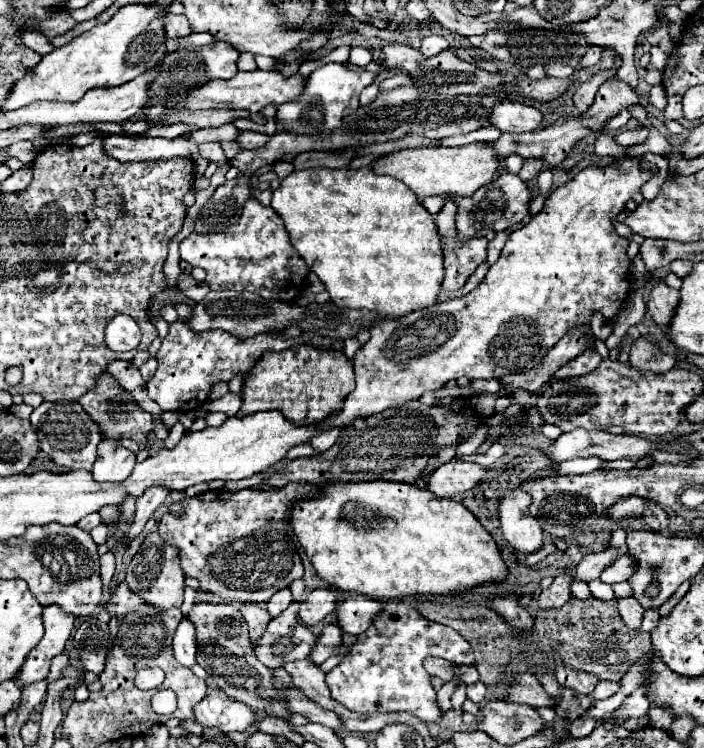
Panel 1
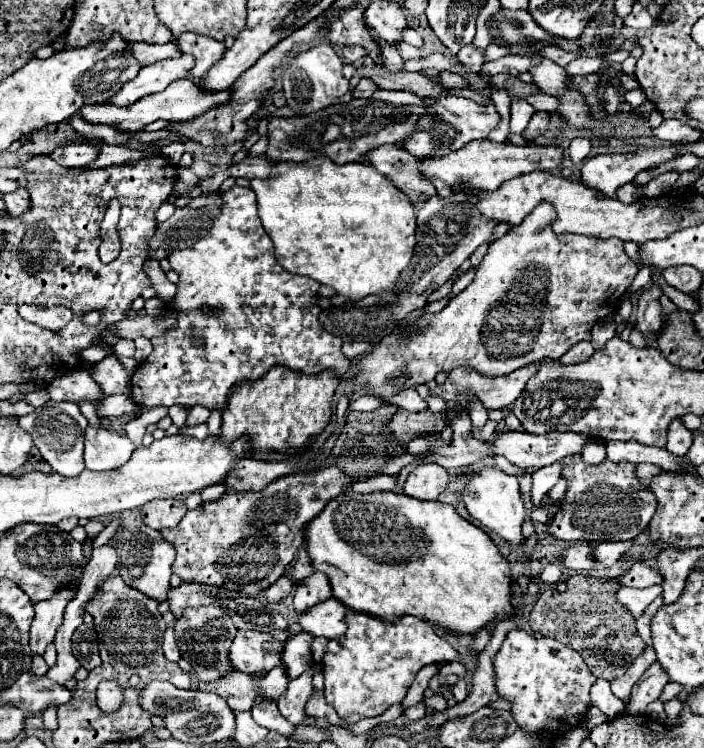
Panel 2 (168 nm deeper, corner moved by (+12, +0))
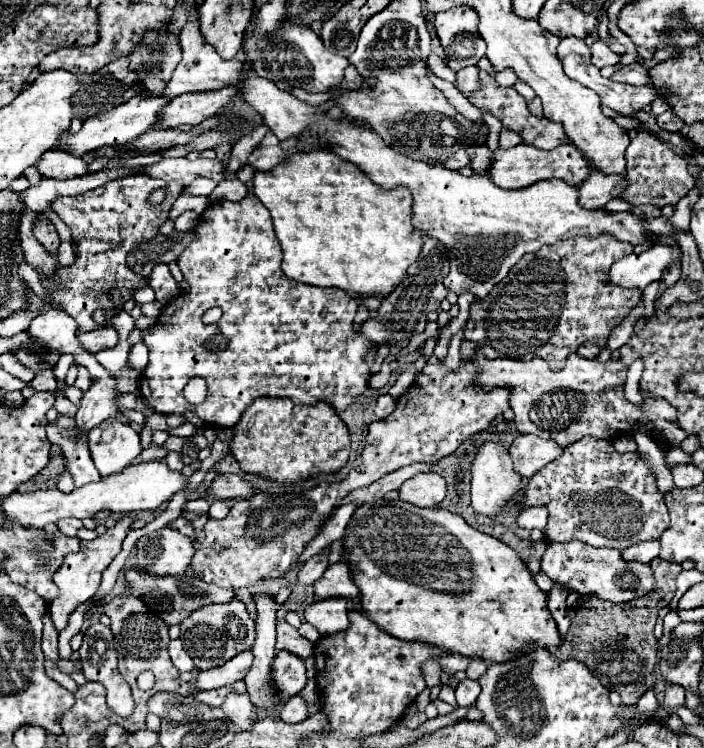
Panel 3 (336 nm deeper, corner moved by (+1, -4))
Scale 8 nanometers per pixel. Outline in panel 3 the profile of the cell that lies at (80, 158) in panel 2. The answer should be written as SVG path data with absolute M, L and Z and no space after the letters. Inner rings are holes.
M59 148L47 150L39 158L35 168L41 174L41 178L53 178L53 180L69 180L87 174L87 162L83 162L79 156L63 154L63 150Z

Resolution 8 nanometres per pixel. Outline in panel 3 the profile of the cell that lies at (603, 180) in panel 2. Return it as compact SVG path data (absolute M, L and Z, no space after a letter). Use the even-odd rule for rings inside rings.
M593 172L587 178L587 182L583 182L579 188L579 206L583 206L585 210L599 210L609 200L617 198L625 190L625 186L627 186L625 180L619 178L617 174L605 176L605 174ZM619 182L623 182L623 186L621 186L621 190L615 190Z

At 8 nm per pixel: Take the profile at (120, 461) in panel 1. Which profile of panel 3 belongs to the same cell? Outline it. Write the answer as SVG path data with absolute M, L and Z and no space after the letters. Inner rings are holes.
M107 420L95 426L95 430L87 436L87 442L101 476L127 468L141 454L139 434L127 422L119 420Z

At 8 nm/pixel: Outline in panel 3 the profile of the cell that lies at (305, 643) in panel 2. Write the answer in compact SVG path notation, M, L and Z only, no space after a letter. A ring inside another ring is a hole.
M277 652L271 664L271 678L279 700L285 702L289 696L299 694L307 682L305 662L291 652Z

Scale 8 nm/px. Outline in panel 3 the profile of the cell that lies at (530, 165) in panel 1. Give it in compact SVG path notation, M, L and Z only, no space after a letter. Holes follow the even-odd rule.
M519 144L513 148L499 148L493 152L495 160L493 166L489 168L489 178L499 186L499 188L507 188L507 190L521 190L527 188L535 182L541 180L549 180L549 178L561 178L571 186L581 186L587 178L589 178L589 164L583 158L583 154L571 146L571 144L563 144L551 152L547 150L539 150L527 144Z

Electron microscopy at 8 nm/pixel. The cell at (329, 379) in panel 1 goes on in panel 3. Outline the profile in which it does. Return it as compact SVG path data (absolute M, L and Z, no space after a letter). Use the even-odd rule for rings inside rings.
M257 398L233 432L231 454L241 470L279 484L295 484L319 474L339 472L351 450L349 430L331 406L303 406L281 398Z

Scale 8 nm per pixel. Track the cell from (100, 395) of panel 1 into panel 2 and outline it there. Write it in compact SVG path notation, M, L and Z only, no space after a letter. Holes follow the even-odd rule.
M80 368L80 370L70 370L68 374L62 374L62 378L56 378L56 382L48 384L48 394L54 402L68 400L68 402L92 402L94 406L102 404L106 398L102 388L92 380L92 376Z

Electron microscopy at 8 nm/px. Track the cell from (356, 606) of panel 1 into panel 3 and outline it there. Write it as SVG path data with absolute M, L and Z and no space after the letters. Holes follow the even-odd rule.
M325 598L317 600L303 610L305 620L319 630L319 634L335 634L347 630L347 600L345 598Z

